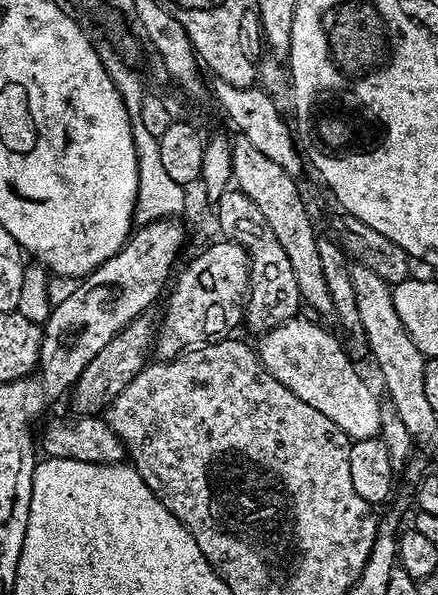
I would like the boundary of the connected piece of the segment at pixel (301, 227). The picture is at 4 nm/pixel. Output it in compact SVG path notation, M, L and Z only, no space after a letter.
M239 137L231 140L232 148L232 178L235 190L246 193L262 217L270 224L270 230L282 245L286 257L290 257L290 269L294 269L294 278L298 280L301 300L309 308L316 311L317 316L331 316L332 302L330 288L326 285L326 276L322 273L322 257L318 257L318 232L312 228L312 219L308 216L308 207L304 204L304 195L300 192L297 180L282 165L270 161L266 153L262 153L250 141Z

